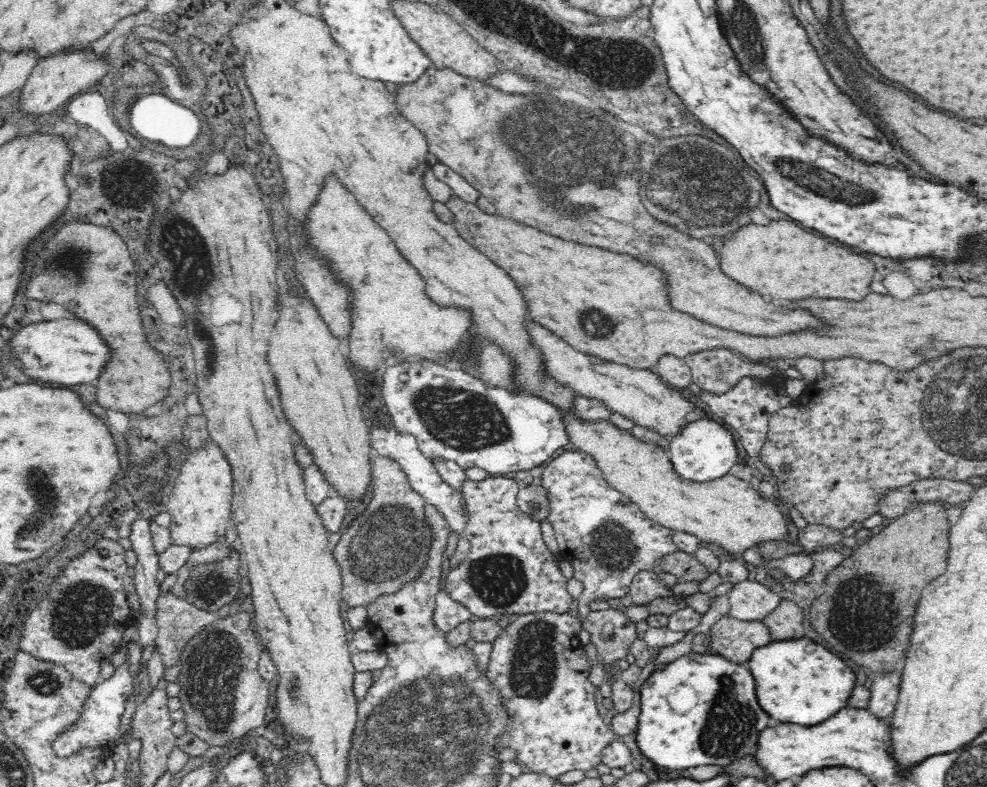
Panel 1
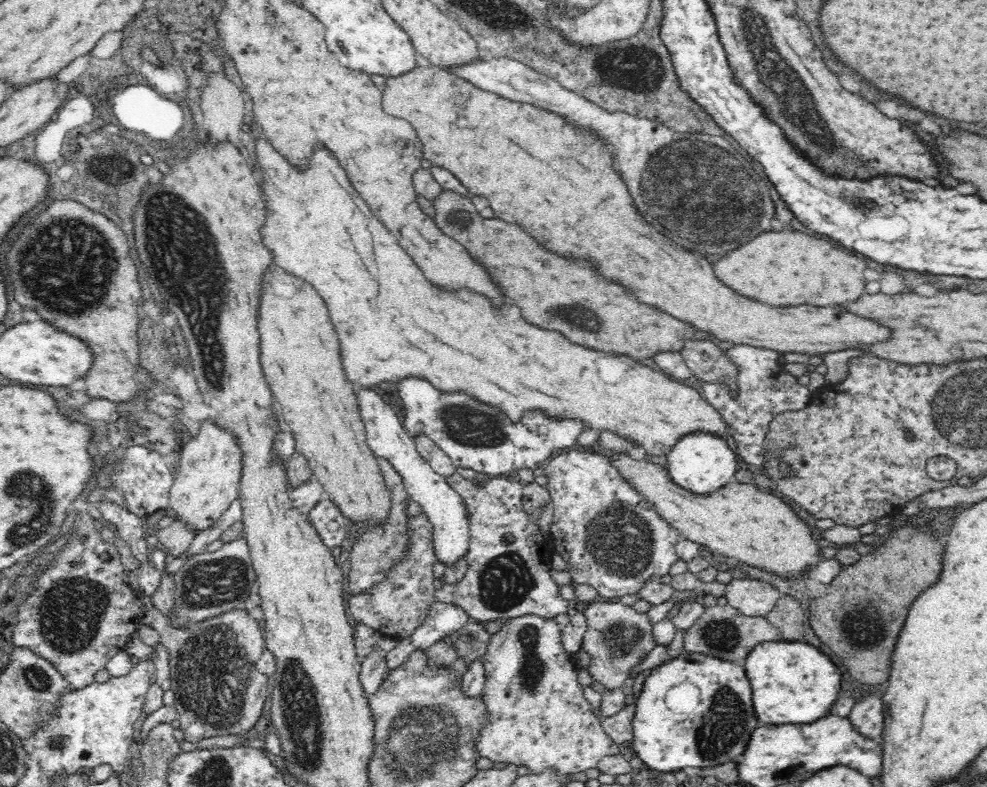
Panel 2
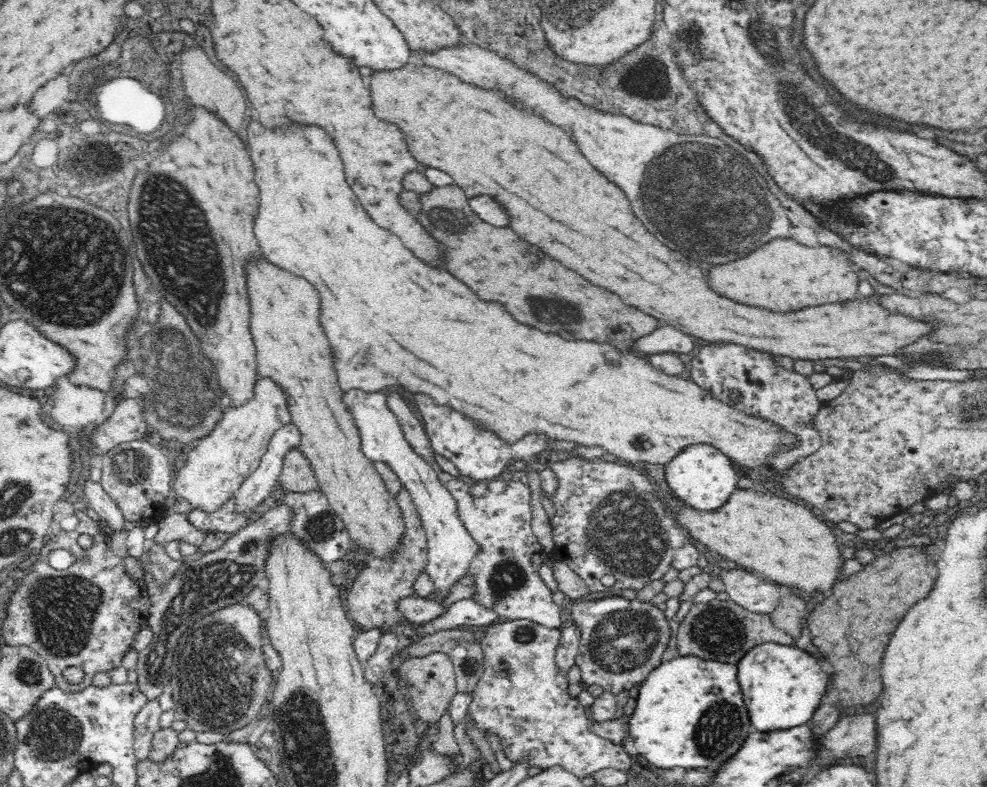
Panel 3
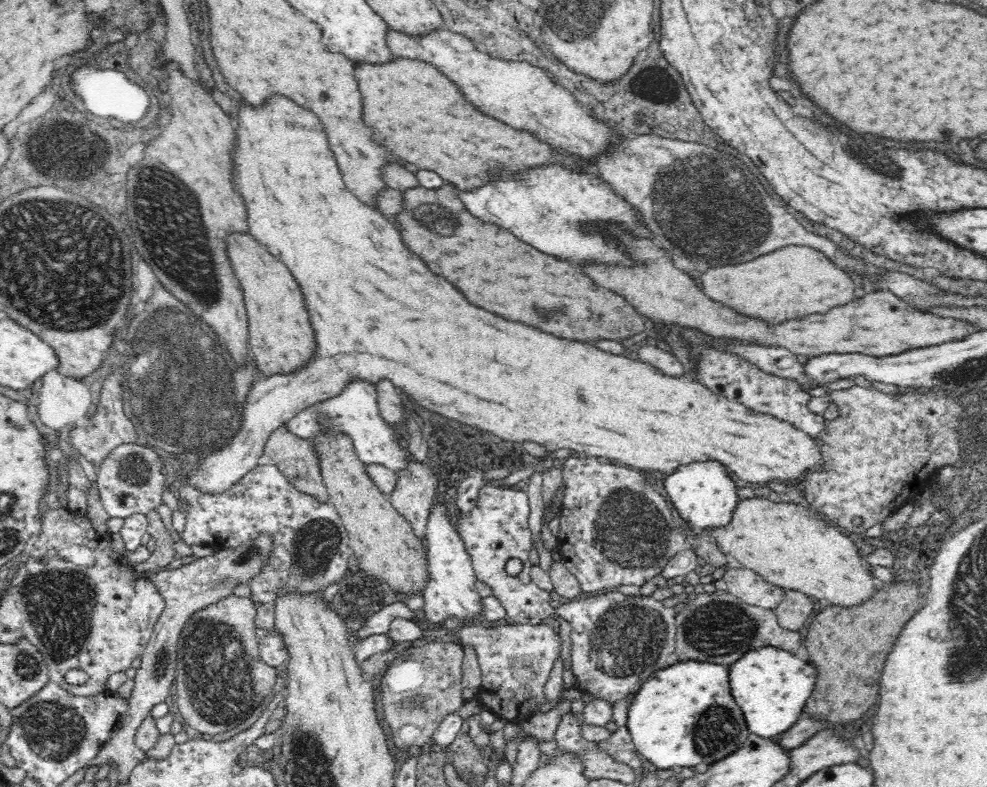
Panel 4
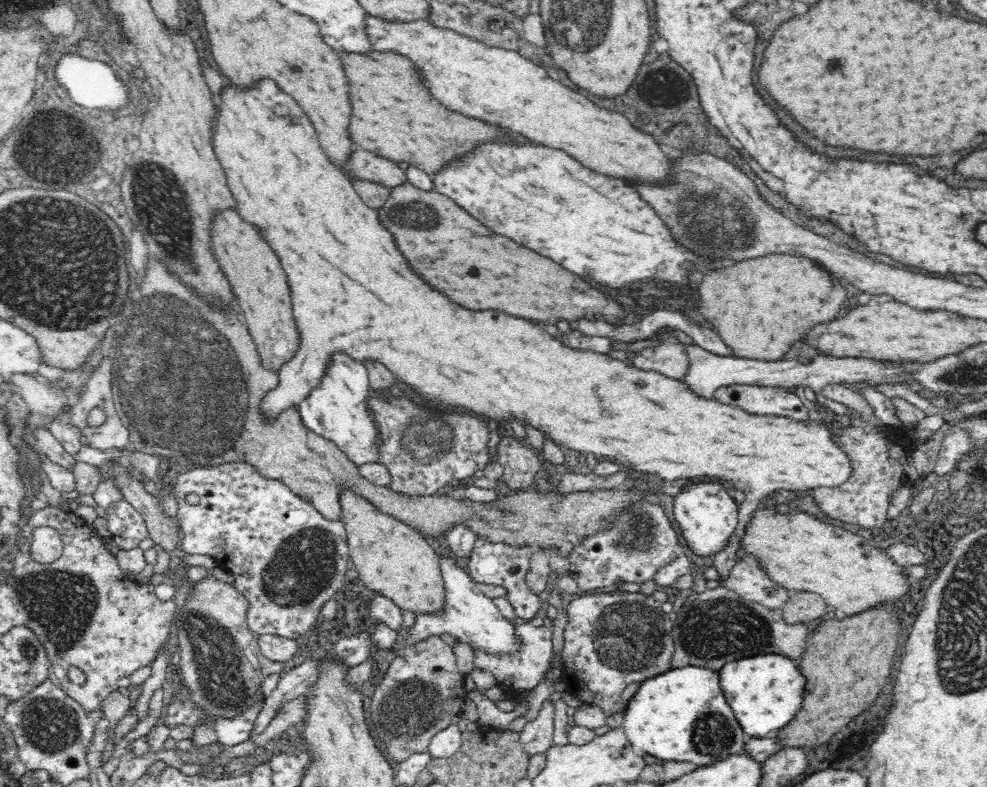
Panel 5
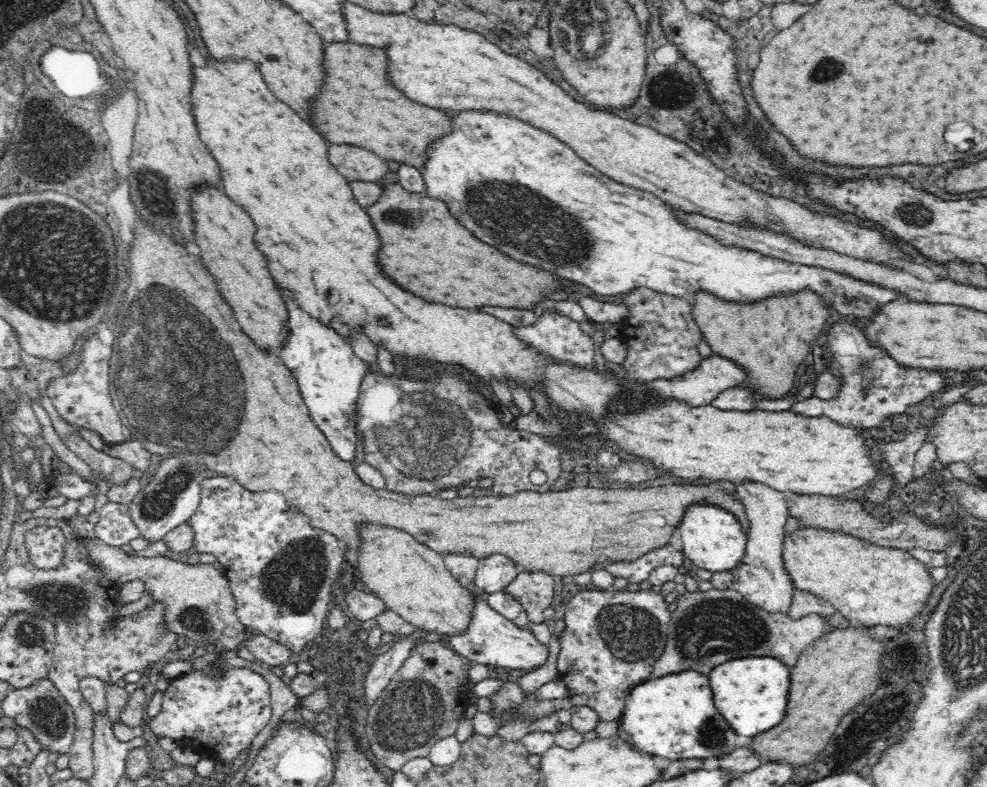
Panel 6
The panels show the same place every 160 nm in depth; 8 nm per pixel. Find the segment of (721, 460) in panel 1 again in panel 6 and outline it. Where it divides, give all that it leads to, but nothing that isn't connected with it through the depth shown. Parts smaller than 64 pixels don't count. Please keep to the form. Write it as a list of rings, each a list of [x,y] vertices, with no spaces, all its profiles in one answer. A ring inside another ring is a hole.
[[[689,504],[679,523],[683,544],[682,553],[692,562],[693,567],[703,568],[715,572],[734,570],[745,551],[747,534],[742,531],[738,518],[714,504]]]

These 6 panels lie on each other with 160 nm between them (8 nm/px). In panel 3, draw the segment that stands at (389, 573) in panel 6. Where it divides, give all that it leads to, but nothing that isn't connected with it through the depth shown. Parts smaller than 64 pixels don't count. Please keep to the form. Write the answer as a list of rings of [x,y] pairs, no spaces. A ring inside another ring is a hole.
[[[260,262],[256,268],[248,268],[248,290],[252,300],[252,334],[258,352],[258,370],[262,378],[274,380],[284,390],[288,404],[290,423],[300,433],[299,450],[309,460],[317,479],[319,491],[328,499],[332,510],[344,521],[350,538],[367,550],[371,556],[387,557],[393,553],[404,530],[401,510],[396,498],[386,489],[384,480],[361,447],[361,434],[353,413],[344,403],[345,391],[341,389],[334,368],[334,356],[328,336],[320,324],[320,294],[318,290],[298,278],[288,274],[274,264]]]

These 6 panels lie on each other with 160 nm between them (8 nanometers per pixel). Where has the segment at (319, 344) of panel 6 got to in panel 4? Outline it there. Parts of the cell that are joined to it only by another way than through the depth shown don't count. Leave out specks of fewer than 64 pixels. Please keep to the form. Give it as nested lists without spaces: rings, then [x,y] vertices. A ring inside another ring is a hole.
[[[357,381],[349,385],[343,394],[314,404],[314,406],[296,414],[284,426],[284,430],[290,435],[295,436],[295,438],[308,439],[316,431],[324,429],[316,421],[318,416],[329,416],[331,418],[331,428],[335,428],[334,431],[348,433],[352,437],[358,457],[367,465],[372,463],[382,464],[386,468],[398,473],[406,470],[414,461],[412,455],[406,449],[405,438],[403,438],[398,429],[388,424],[382,417],[379,410],[377,389],[370,383]]]

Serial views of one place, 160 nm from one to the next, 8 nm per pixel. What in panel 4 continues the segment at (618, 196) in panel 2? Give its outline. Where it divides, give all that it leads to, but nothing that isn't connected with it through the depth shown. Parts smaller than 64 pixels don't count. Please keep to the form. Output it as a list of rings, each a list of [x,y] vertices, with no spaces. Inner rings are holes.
[[[397,57],[392,64],[360,64],[356,70],[356,78],[360,84],[360,90],[364,94],[364,120],[392,144],[392,152],[398,156],[404,156],[406,162],[412,162],[416,166],[436,172],[447,182],[454,183],[462,192],[472,192],[476,188],[482,188],[490,184],[496,178],[502,178],[506,174],[522,174],[540,166],[560,166],[568,172],[584,172],[596,175],[591,165],[568,151],[555,148],[550,143],[534,135],[530,129],[510,128],[510,125],[492,117],[476,106],[472,106],[464,92],[452,82],[450,78],[433,64]],[[582,222],[580,228],[582,234],[600,234],[602,238],[614,242],[618,248],[622,248],[628,260],[636,262],[632,266],[590,262],[582,266],[582,272],[586,276],[590,276],[598,286],[604,286],[626,298],[628,304],[646,318],[658,324],[682,326],[688,333],[691,328],[696,328],[702,334],[710,334],[712,338],[730,338],[764,347],[786,348],[792,355],[807,356],[809,360],[823,355],[849,353],[881,358],[901,354],[908,349],[964,338],[964,324],[960,324],[958,320],[922,314],[918,312],[918,308],[908,306],[906,300],[888,290],[866,291],[862,298],[836,305],[824,314],[808,314],[800,320],[786,320],[782,324],[770,326],[762,318],[744,316],[738,314],[734,308],[714,302],[704,294],[704,290],[690,274],[674,266],[670,254],[666,254],[650,238],[638,238],[636,234],[632,234],[624,226],[624,222]]]

